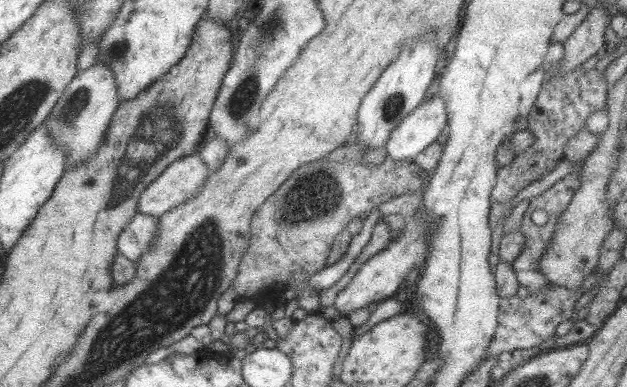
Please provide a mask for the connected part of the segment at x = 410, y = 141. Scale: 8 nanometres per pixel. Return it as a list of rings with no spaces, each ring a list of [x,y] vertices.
[[[439,94],[425,100],[411,111],[391,131],[386,142],[388,156],[393,160],[414,159],[438,136],[447,125],[447,106]]]

